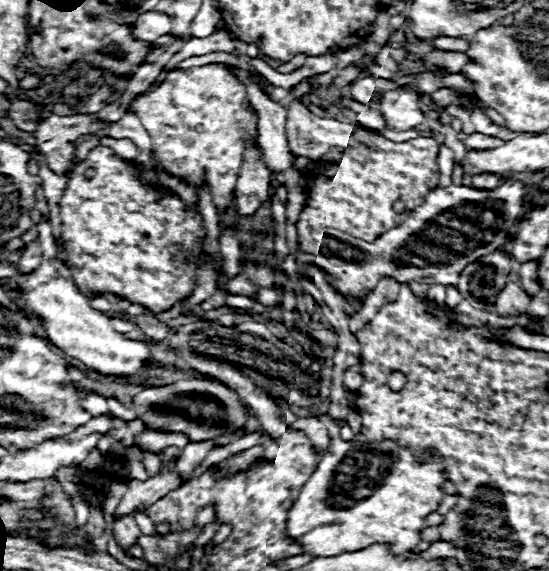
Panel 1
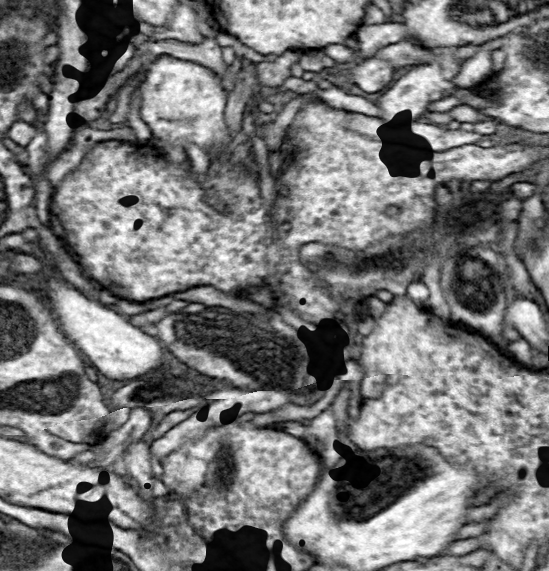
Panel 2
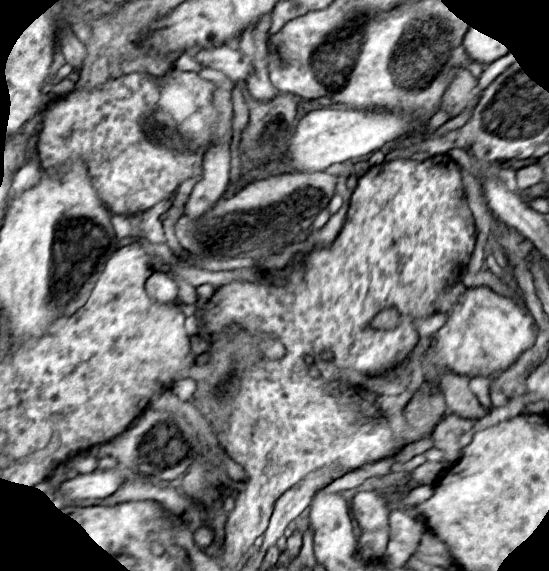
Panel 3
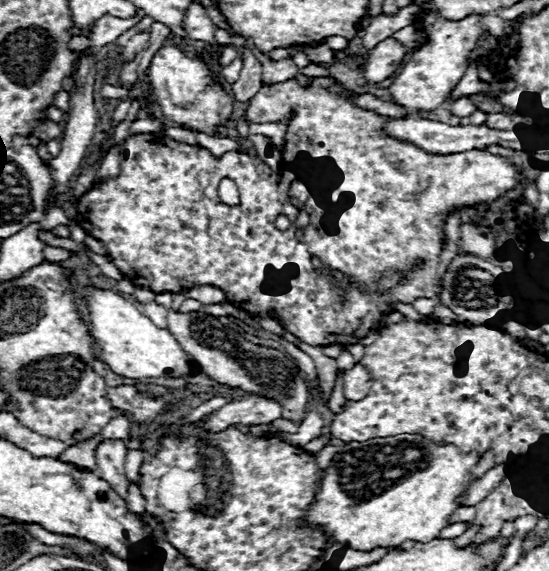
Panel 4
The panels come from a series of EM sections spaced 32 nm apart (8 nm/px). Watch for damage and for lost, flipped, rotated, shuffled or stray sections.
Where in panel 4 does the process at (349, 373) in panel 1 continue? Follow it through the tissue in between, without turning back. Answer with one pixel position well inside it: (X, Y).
(358, 381)

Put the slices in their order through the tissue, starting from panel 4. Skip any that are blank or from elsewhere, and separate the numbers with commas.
4, 3, 2, 1

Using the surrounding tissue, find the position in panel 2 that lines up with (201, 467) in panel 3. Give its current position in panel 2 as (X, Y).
(466, 232)

